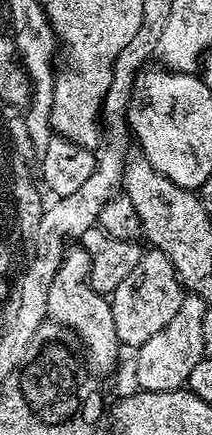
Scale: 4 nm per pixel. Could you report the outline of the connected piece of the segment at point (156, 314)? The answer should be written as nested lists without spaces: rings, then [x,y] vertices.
[[[150,248],[140,256],[136,268],[115,288],[110,298],[112,320],[116,323],[116,336],[123,347],[139,348],[156,336],[179,311],[184,287],[164,252]]]

